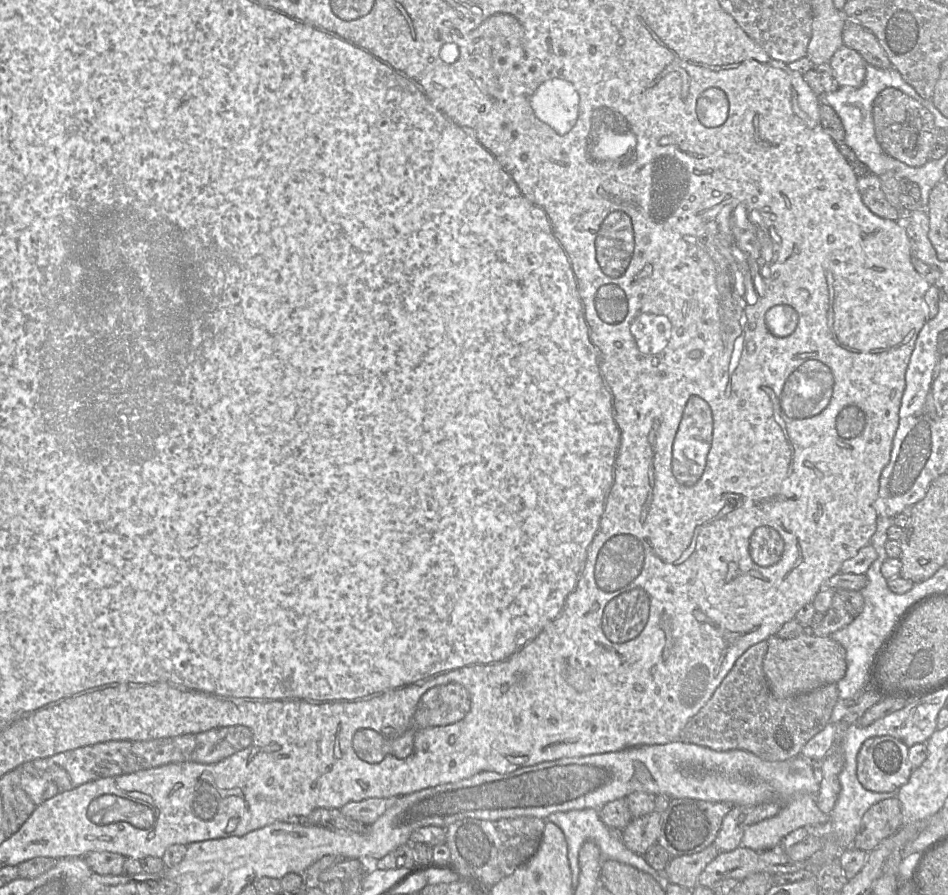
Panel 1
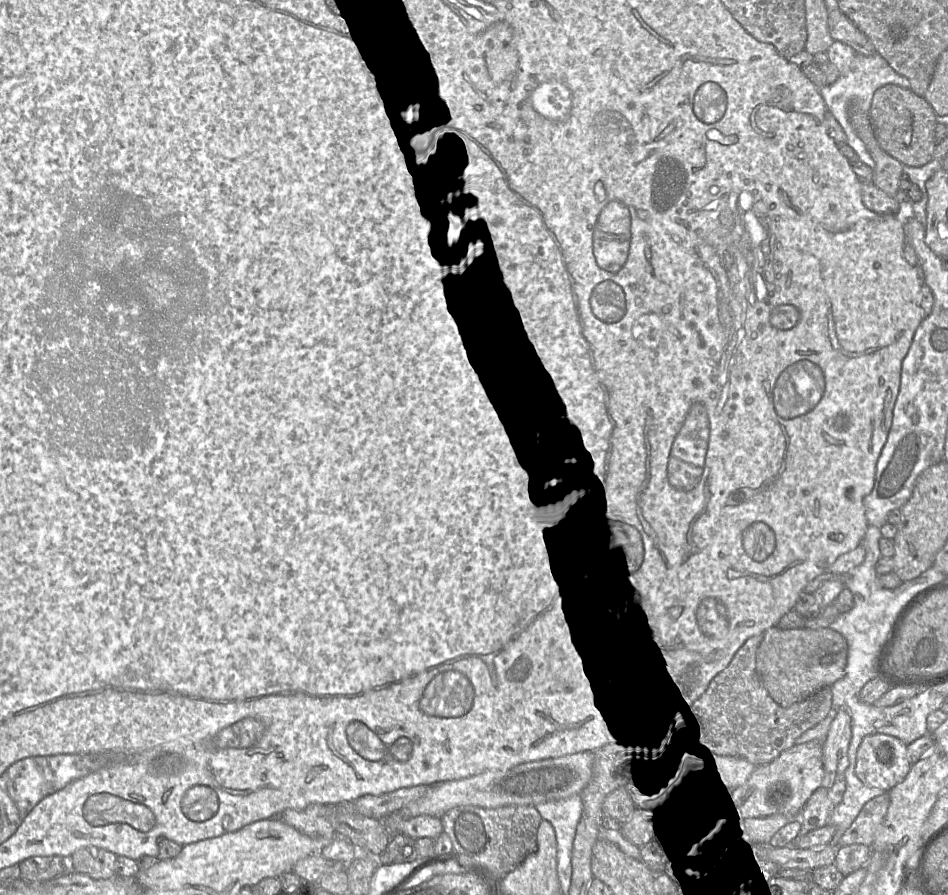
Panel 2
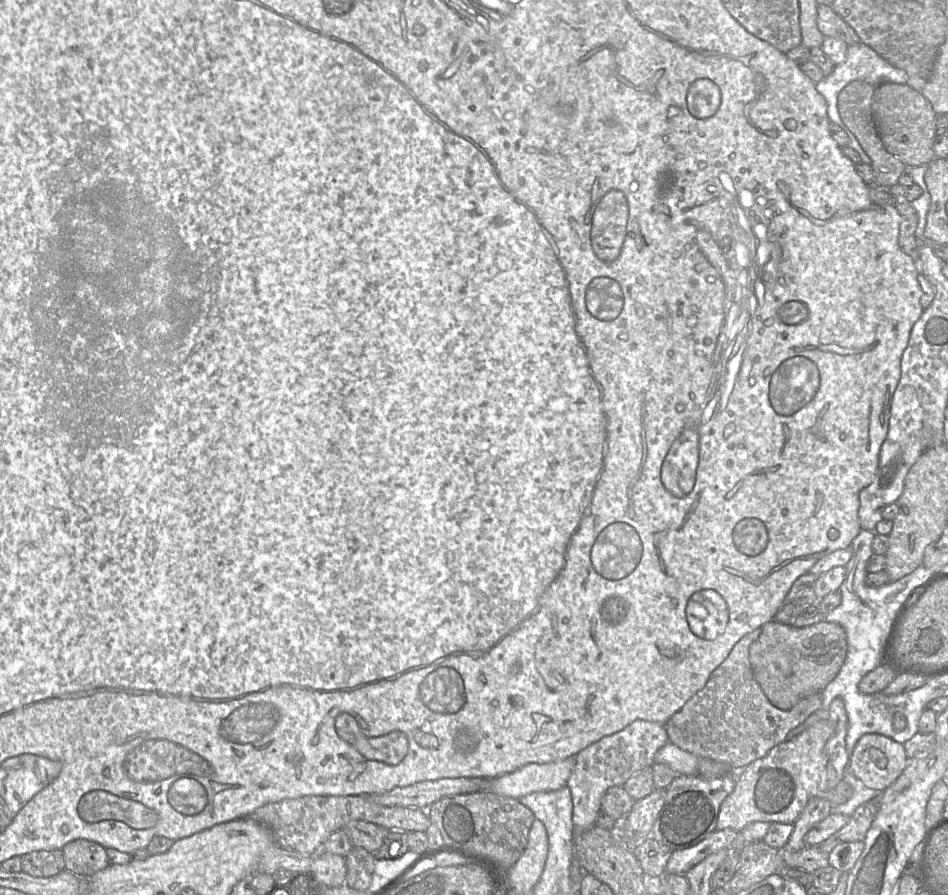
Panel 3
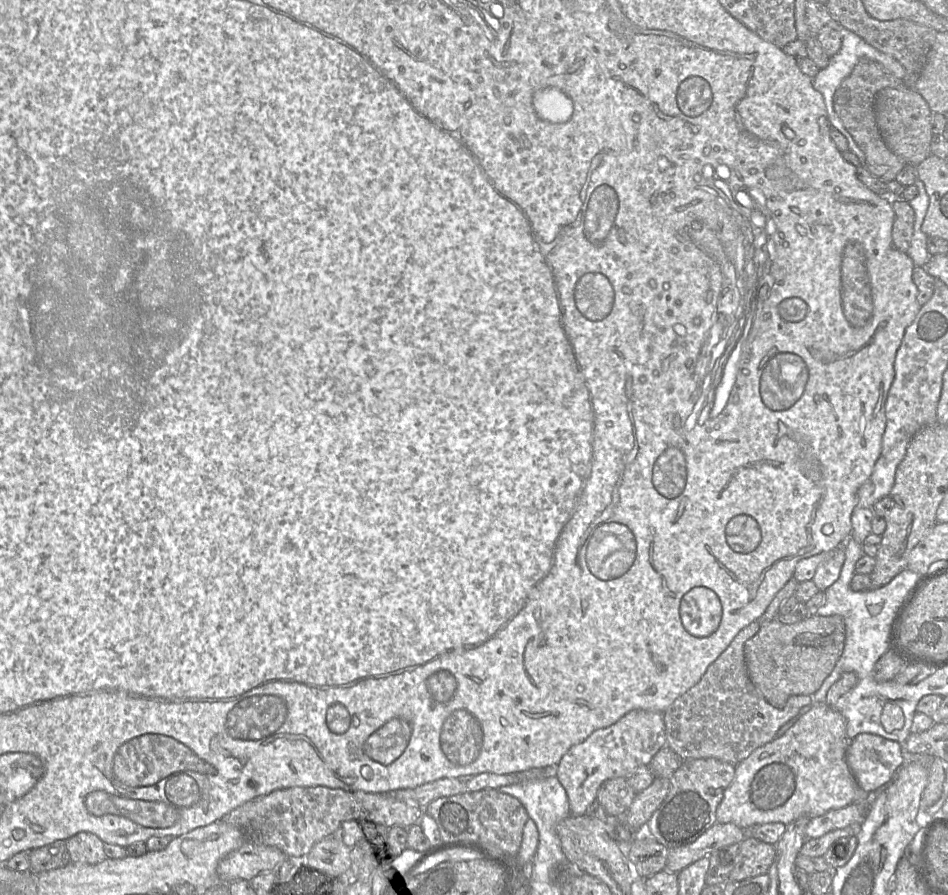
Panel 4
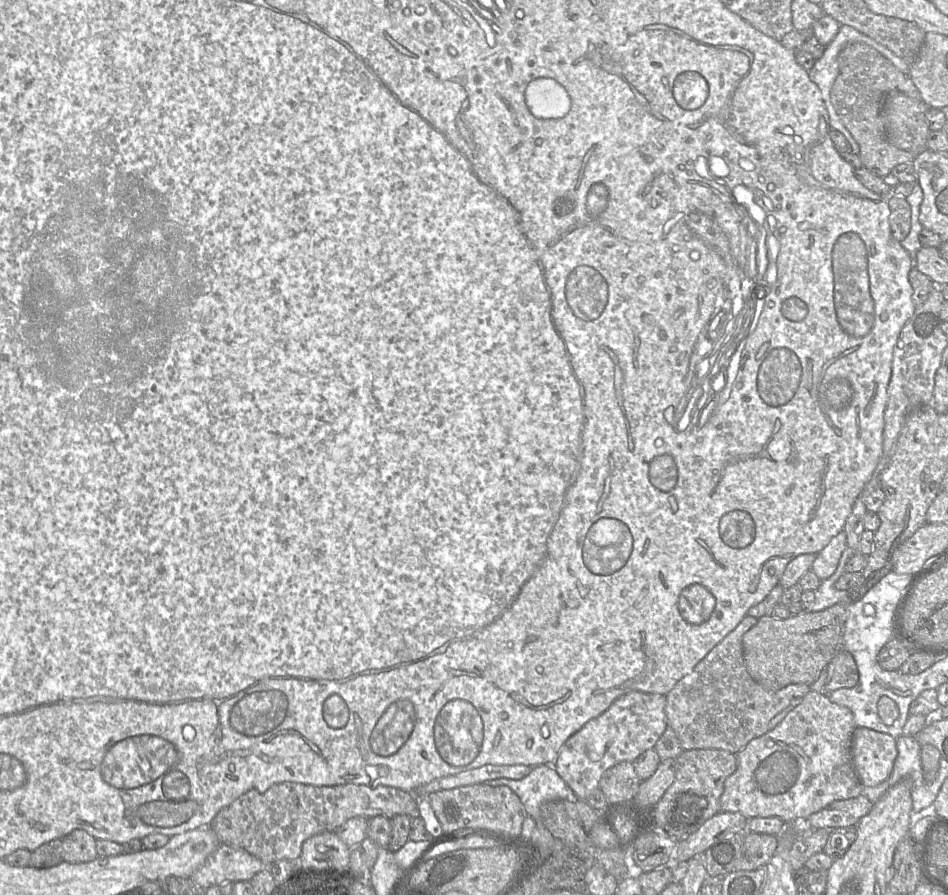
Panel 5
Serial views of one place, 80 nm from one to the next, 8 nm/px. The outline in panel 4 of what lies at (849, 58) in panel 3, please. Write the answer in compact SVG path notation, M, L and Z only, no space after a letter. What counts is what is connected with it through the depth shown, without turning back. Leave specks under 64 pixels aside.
M841 28L841 40L842 40L842 44L840 50L835 55L830 57L827 67L819 70L818 74L813 79L813 87L823 95L824 103L826 106L828 119L830 121L831 127L837 129L845 136L845 138L848 141L849 150L852 151L858 157L860 164L864 165L866 159L864 152L857 145L852 135L846 130L842 121L834 111L834 107L833 107L834 93L838 88L838 86L841 84L841 82L851 74L855 65L861 59L868 59L880 63L884 68L890 71L895 77L901 80L903 80L905 76L905 70L903 66L893 57L878 51L877 49L869 45L867 42L865 42L861 37L859 37L858 35L856 35L855 33L851 32L846 28Z

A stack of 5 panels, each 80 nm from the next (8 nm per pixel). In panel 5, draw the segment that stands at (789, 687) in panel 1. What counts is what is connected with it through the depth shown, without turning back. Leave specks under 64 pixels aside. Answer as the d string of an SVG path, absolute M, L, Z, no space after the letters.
M838 603L822 611L809 612L778 619L763 616L743 636L742 649L746 669L751 677L768 690L776 691L790 684L812 685L828 666L834 655L843 648L847 604Z

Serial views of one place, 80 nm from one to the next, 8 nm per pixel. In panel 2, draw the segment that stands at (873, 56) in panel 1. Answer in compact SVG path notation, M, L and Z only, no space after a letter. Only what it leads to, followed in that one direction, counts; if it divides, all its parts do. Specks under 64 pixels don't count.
M839 9L828 10L831 37L850 46L856 53L871 56L876 53L872 42Z

